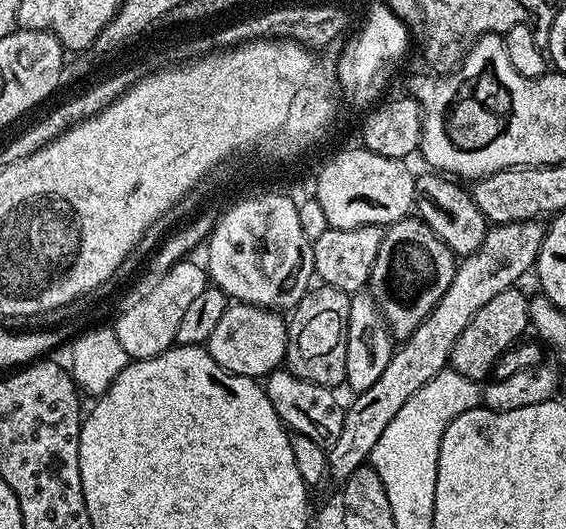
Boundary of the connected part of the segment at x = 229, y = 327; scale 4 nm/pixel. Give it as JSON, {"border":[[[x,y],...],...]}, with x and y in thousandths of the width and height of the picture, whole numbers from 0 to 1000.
{"border":[[[410,573],[390,594],[390,609],[364,647],[366,667],[398,699],[420,711],[470,715],[507,679],[507,614],[491,588],[458,582],[452,575]]]}

